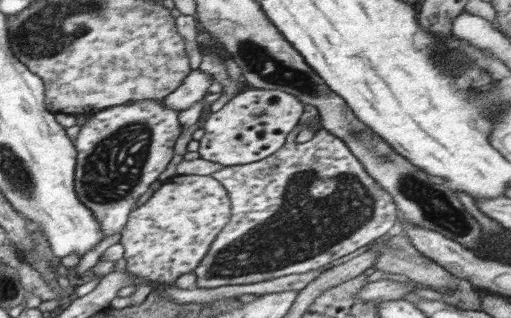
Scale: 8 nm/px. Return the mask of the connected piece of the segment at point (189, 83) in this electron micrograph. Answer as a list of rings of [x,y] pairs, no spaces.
[[[199,68],[191,70],[183,83],[173,93],[163,99],[164,107],[175,109],[178,113],[189,109],[195,102],[207,95],[213,78]]]

